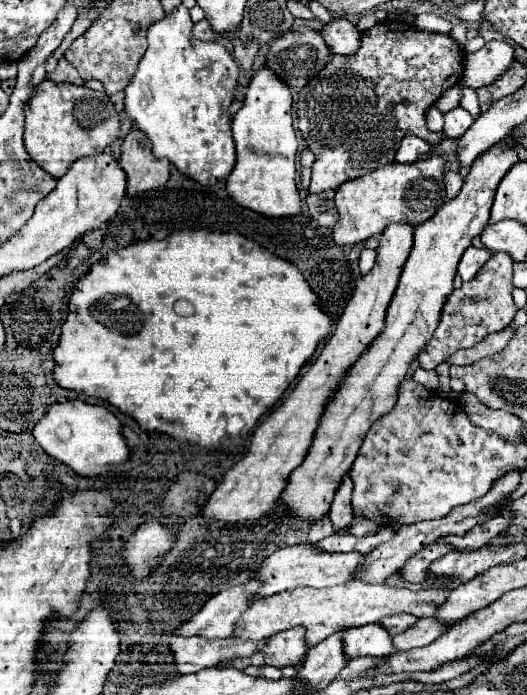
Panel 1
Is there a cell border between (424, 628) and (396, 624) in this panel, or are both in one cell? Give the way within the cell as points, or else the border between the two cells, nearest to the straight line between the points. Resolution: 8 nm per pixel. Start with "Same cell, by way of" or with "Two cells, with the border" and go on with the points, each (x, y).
Two cells, with the border (393, 635), (398, 635), (402, 632), (406, 632), (406, 630), (408, 630), (410, 626), (413, 626), (413, 623), (416, 623), (419, 619)

